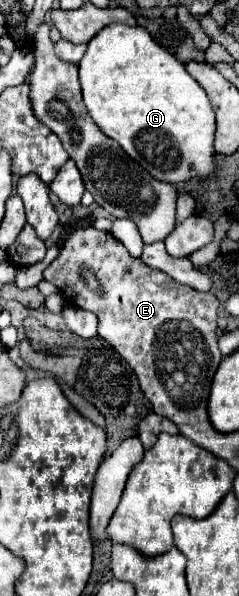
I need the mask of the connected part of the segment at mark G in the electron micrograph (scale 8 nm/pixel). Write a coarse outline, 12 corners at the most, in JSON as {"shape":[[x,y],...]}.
{"shape":[[145,28],[79,62],[101,132],[153,178],[213,172],[205,90]]}

